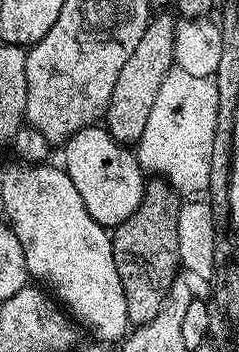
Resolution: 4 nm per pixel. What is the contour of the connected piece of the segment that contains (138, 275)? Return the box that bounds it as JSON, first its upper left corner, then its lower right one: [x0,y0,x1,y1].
[111,176,181,327]

